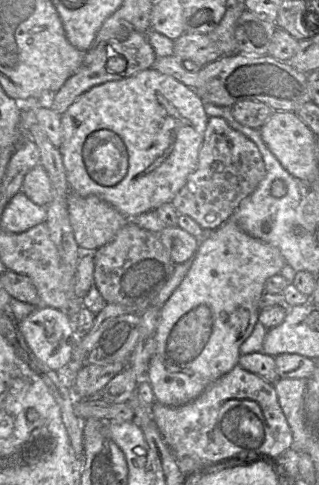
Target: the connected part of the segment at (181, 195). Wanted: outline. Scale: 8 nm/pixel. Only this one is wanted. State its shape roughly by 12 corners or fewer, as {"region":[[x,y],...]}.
{"region":[[209,117],[171,204],[205,230],[265,177],[256,144]]}

